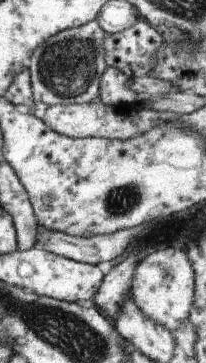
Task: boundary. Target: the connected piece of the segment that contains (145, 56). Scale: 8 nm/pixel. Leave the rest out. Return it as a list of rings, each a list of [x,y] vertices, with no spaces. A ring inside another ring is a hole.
[[[144,18],[122,32],[105,36],[103,46],[108,66],[117,68],[128,79],[149,74],[155,52],[164,42],[163,36]]]

